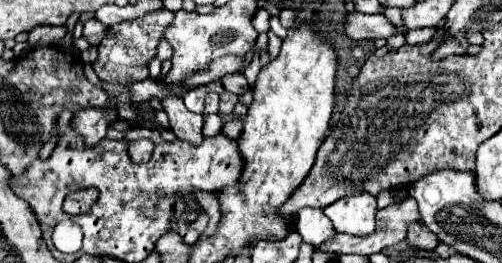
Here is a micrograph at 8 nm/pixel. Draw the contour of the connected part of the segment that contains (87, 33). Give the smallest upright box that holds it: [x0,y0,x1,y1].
[83,19,107,43]

